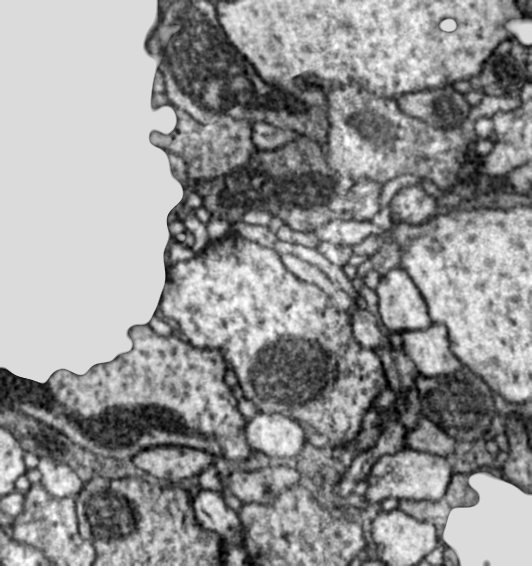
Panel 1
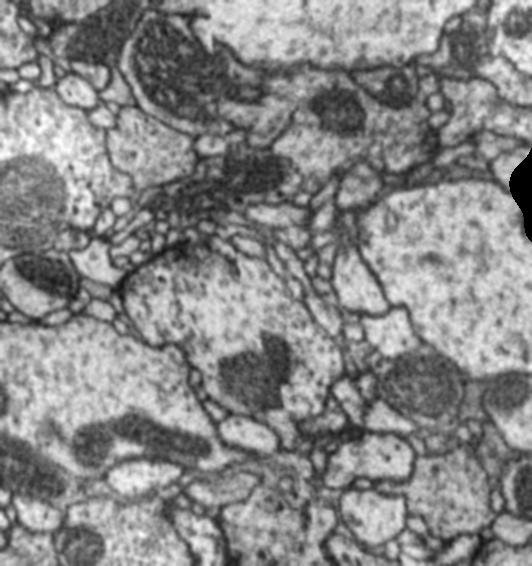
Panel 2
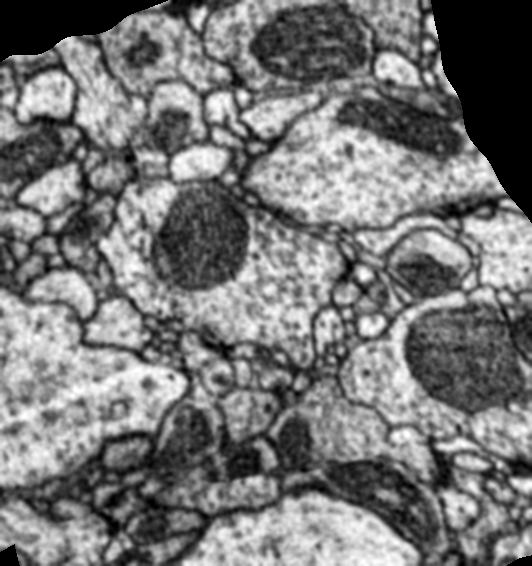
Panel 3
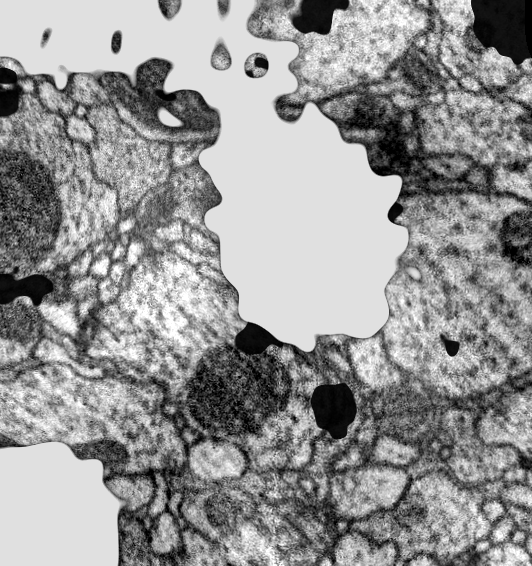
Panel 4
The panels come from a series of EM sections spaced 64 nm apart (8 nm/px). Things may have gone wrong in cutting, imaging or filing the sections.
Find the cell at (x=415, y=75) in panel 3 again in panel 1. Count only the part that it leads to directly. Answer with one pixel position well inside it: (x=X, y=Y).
(x=60, y=480)

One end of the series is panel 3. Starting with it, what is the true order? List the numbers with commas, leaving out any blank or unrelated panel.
3, 4, 1, 2

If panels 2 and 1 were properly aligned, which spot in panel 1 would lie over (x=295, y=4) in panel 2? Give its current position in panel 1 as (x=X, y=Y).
(x=315, y=28)

